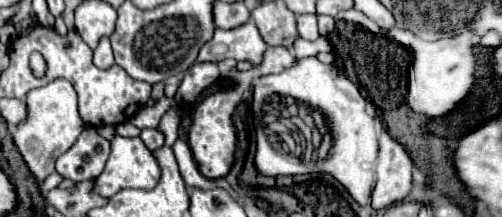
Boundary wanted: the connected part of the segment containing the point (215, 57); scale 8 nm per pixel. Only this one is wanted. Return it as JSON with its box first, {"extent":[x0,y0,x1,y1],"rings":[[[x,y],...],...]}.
{"extent":[197,21,269,67],"rings":[[[247,21],[237,29],[215,29],[213,39],[201,47],[197,61],[219,63],[221,59],[233,57],[235,61],[249,61],[257,67],[261,65],[261,57],[267,47],[269,45],[265,45],[257,25],[253,21]]]}

